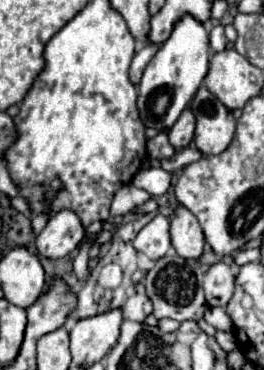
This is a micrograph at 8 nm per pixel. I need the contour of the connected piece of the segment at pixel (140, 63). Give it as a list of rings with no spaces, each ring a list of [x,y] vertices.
[[[147,44],[147,46],[143,46],[139,52],[135,52],[133,62],[131,62],[131,68],[129,68],[129,80],[131,80],[133,84],[139,84],[141,76],[143,76],[143,70],[145,70],[145,66],[149,64],[149,60],[155,56],[157,48],[159,48],[159,46],[155,46],[155,44]]]

